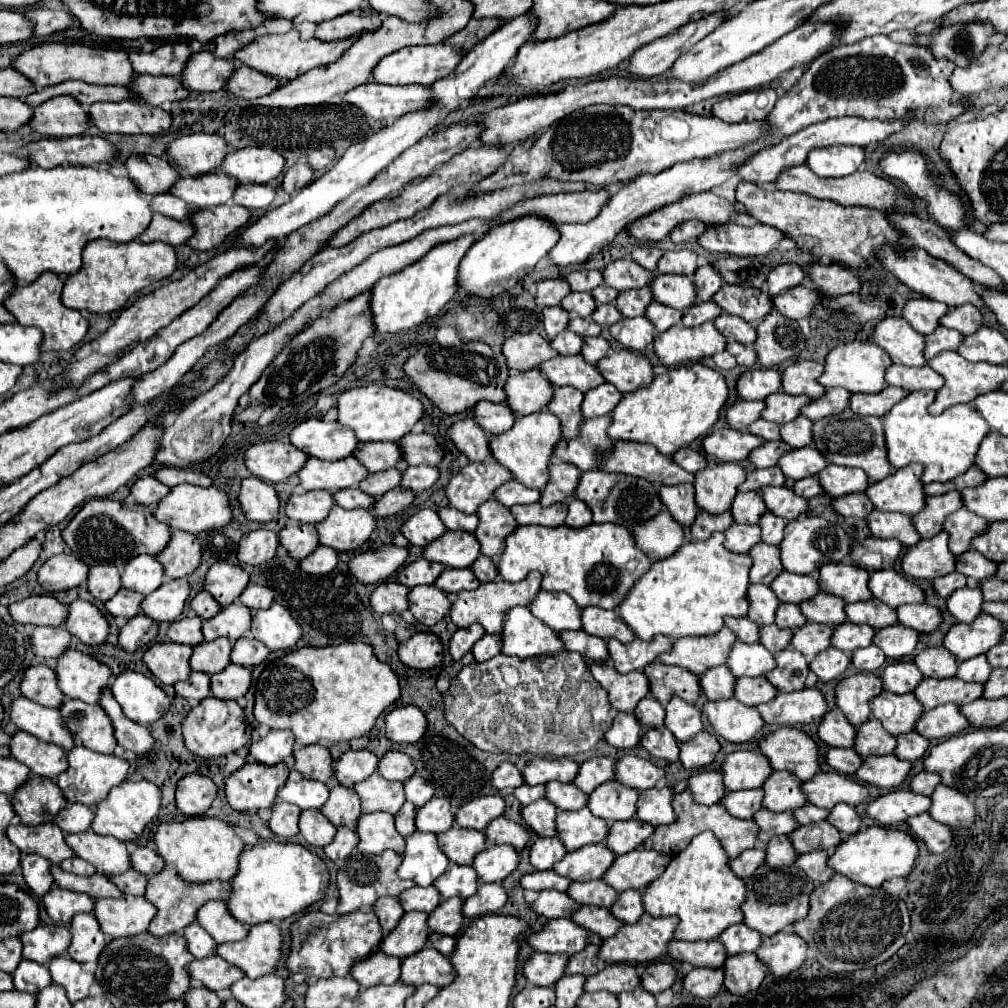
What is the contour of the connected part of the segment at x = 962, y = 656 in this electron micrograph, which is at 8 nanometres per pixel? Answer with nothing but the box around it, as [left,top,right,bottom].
[945,614,1005,662]

